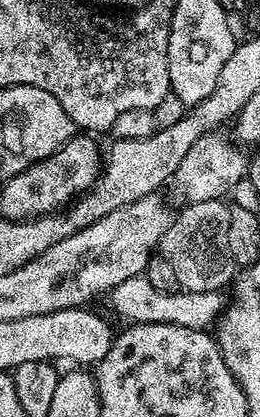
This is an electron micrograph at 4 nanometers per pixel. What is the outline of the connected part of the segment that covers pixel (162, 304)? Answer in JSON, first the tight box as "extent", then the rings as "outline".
{"extent":[110,274,225,330],"outline":[[[141,274],[134,278],[126,278],[118,286],[114,286],[110,293],[112,308],[132,324],[173,324],[174,326],[186,326],[187,328],[198,328],[208,330],[219,321],[225,307],[225,293],[219,292],[163,292],[154,290],[150,286],[147,275]]]}

